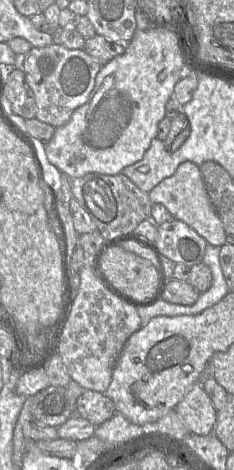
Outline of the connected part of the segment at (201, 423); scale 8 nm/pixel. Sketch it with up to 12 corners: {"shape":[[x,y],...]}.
{"shape":[[200,384],[174,410],[189,433],[213,433],[217,411]]}

